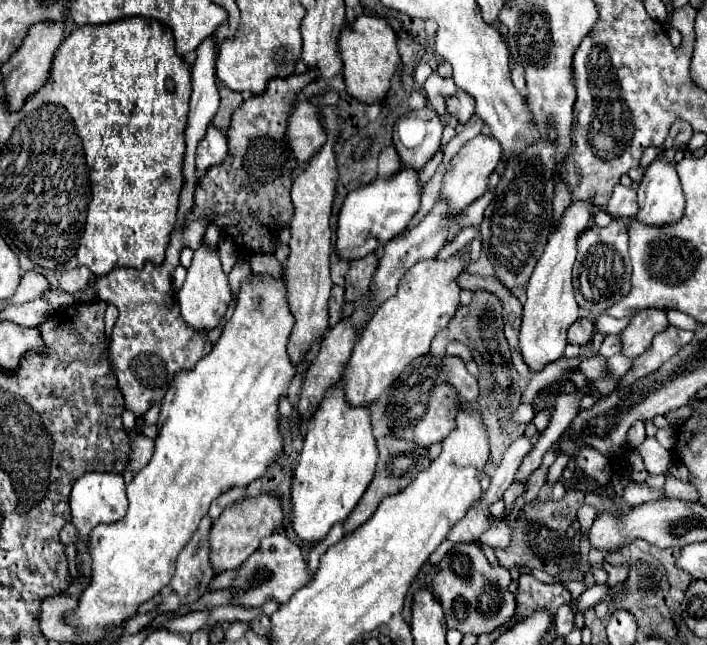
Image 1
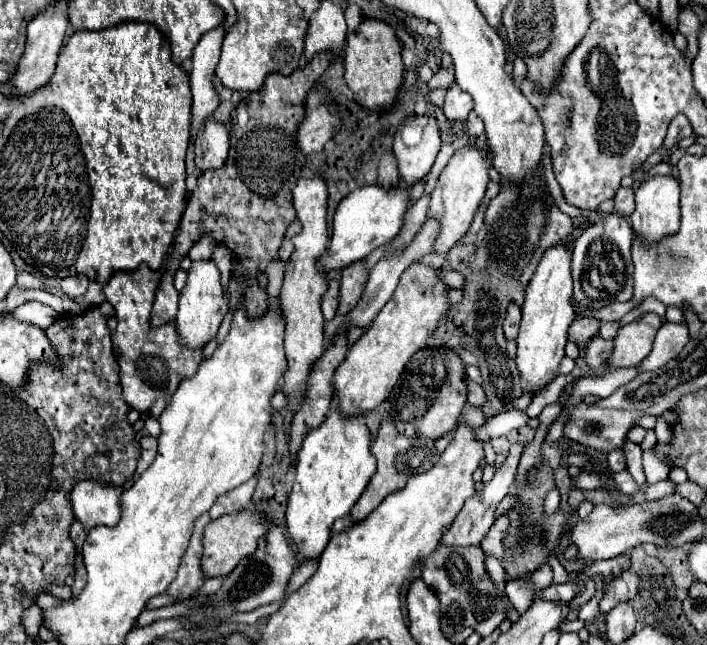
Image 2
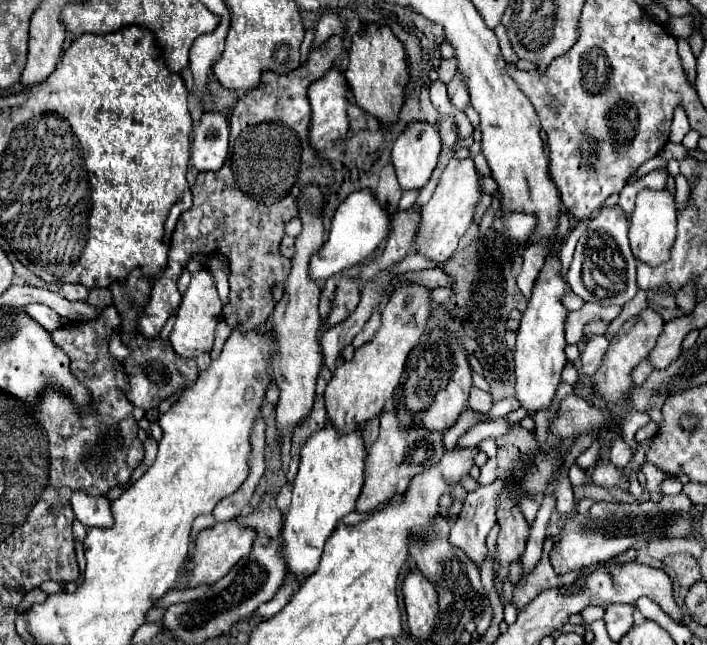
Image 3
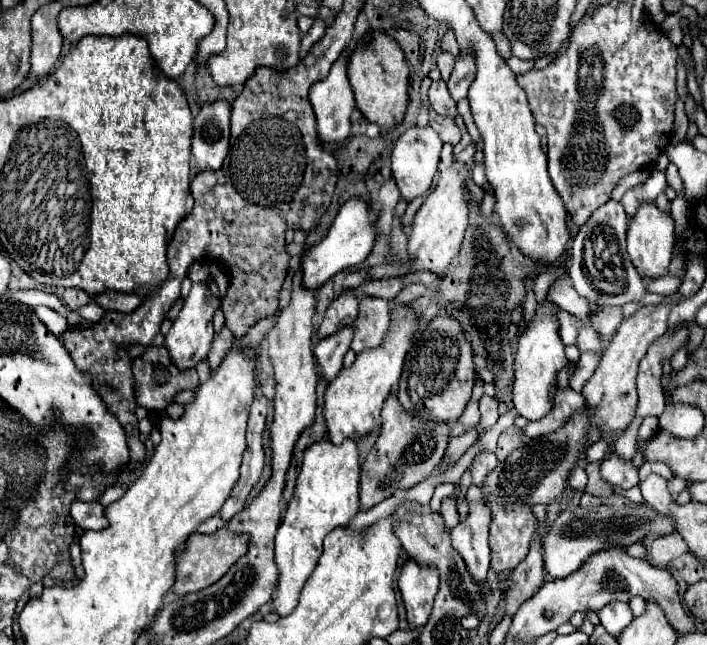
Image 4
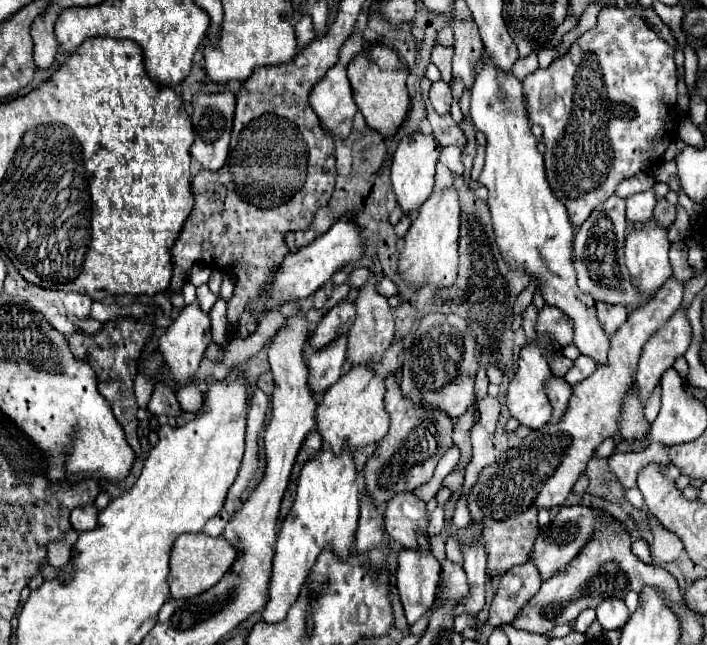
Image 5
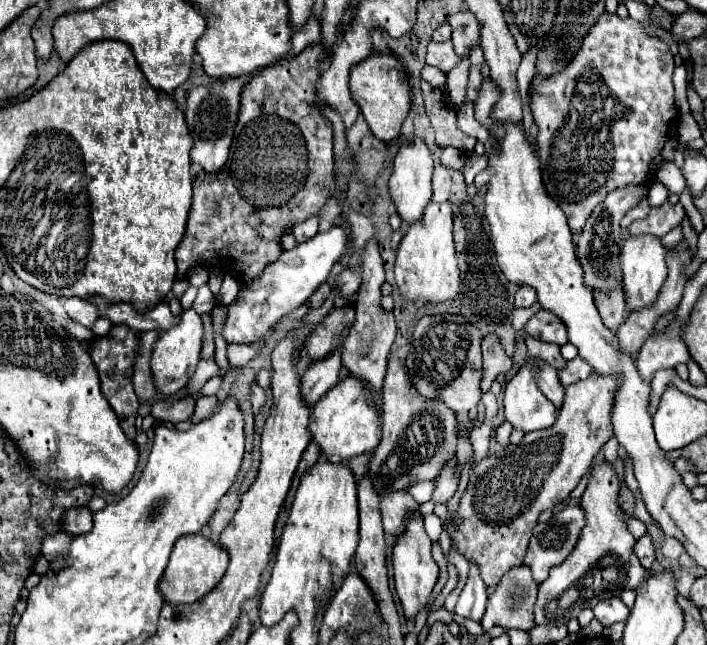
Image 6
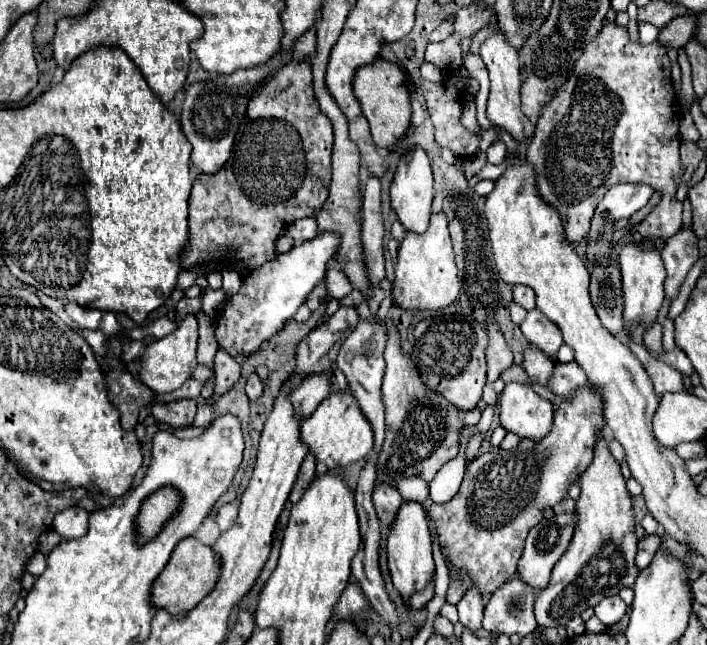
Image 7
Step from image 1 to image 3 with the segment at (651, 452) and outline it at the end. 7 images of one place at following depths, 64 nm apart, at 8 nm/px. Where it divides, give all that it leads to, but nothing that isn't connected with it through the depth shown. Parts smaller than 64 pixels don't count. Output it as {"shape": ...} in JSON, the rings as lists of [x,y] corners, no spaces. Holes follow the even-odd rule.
{"shape":[[[646,461],[642,466],[642,470],[646,477],[646,492],[648,492],[648,498],[650,498],[650,500],[662,500],[664,494],[660,492],[660,484],[662,484],[662,480],[666,478],[666,473]]]}

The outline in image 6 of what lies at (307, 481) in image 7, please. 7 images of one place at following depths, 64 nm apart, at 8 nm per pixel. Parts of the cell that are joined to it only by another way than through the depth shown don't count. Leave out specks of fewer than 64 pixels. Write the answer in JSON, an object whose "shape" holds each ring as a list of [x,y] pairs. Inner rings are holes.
{"shape":[[[310,442],[308,448],[306,448],[306,452],[304,452],[304,456],[302,456],[302,460],[300,460],[300,464],[298,464],[298,470],[296,470],[296,474],[294,474],[294,480],[292,480],[290,492],[288,492],[288,496],[286,496],[286,504],[284,504],[286,510],[290,508],[290,504],[292,504],[294,496],[296,496],[296,490],[298,490],[298,486],[300,486],[300,478],[304,476],[306,470],[310,470],[310,468],[318,462],[318,458],[320,458],[318,446],[314,446],[314,442]]]}

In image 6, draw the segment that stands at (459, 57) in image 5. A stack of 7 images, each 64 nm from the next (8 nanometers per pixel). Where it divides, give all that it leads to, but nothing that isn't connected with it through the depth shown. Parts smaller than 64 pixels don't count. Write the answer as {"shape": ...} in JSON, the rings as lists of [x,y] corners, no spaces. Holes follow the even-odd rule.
{"shape":[[[468,10],[450,16],[448,22],[452,26],[452,42],[454,42],[456,54],[460,58],[468,56],[470,48],[476,46],[476,42],[480,40],[480,22]]]}

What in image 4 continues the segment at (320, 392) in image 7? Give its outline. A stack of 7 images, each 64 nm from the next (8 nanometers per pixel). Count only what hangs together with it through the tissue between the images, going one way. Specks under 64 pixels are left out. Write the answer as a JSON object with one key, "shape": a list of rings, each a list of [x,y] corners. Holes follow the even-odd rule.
{"shape":[[[346,326],[342,330],[338,330],[336,334],[318,340],[312,348],[312,354],[316,354],[316,368],[318,368],[318,376],[332,382],[338,372],[342,370],[342,360],[344,354],[350,348],[352,342],[352,326]]]}

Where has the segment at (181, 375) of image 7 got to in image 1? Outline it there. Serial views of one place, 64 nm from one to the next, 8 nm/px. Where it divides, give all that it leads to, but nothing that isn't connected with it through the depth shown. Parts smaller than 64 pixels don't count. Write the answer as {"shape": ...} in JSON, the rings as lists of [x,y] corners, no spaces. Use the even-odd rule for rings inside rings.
{"shape":[[[200,246],[194,252],[192,264],[188,268],[188,276],[184,286],[178,290],[178,306],[184,318],[184,324],[196,332],[208,332],[220,324],[220,318],[226,314],[230,306],[230,286],[228,286],[228,276],[222,272],[218,252],[210,252],[206,246]]]}

